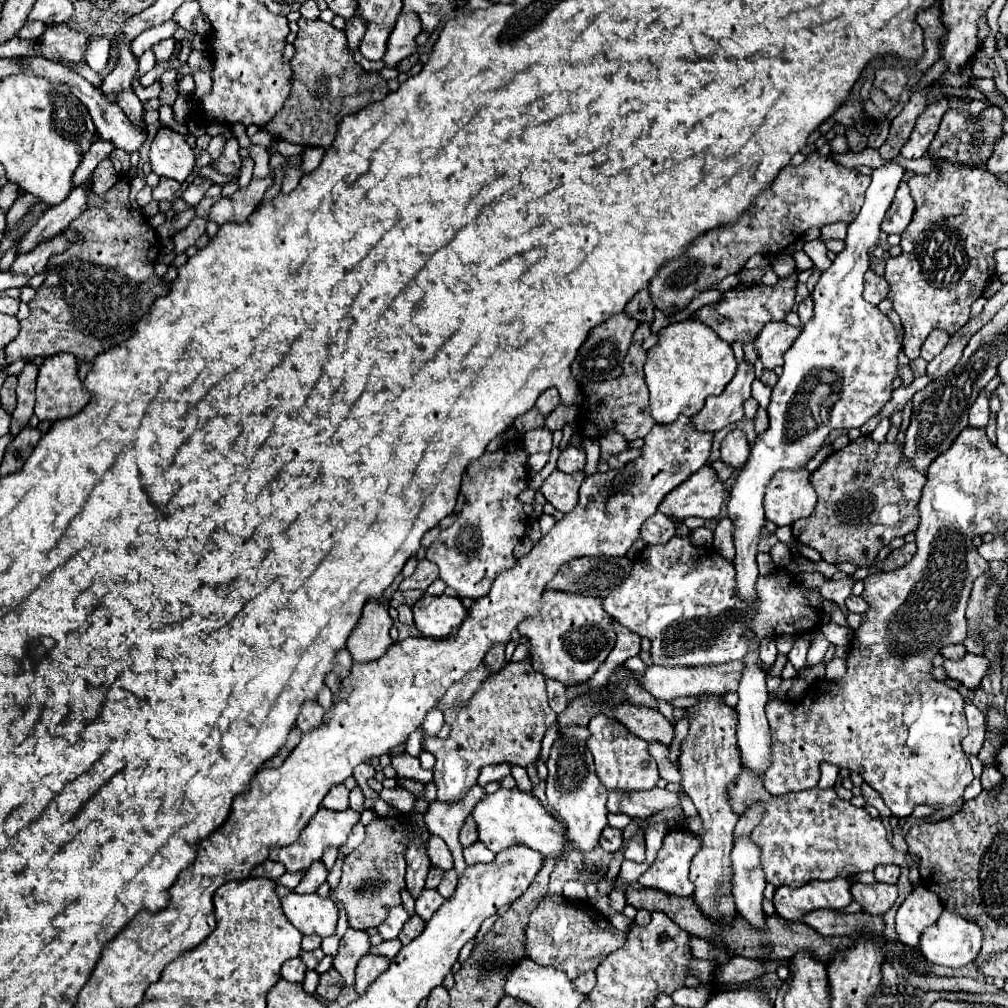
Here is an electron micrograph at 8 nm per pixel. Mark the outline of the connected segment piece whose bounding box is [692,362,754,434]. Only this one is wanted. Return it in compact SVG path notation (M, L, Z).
M742 362L736 376L720 396L710 396L698 416L692 418L692 426L698 432L710 432L726 428L744 418L744 400L750 398L750 384L754 382L754 366Z

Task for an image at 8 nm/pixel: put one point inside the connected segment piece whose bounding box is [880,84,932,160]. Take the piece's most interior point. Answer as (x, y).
(902, 125)

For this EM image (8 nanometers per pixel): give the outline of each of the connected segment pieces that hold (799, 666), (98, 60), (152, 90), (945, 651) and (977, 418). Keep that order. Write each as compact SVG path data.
M796 640L794 648L790 650L790 662L792 662L792 666L794 666L798 672L802 672L802 670L807 667L806 656L808 646L810 646L810 642L808 642L808 640Z
M90 36L90 44L86 50L86 64L98 74L104 72L104 64L110 58L110 38L108 36Z
M134 80L134 92L140 96L142 102L148 102L152 98L158 98L158 94L160 94L160 82L154 82L152 86L142 86L138 80Z
M950 644L942 648L942 656L950 658L950 660L958 660L962 656L966 656L966 648L962 648L962 644Z
M980 392L980 396L976 398L976 402L970 408L968 426L972 426L972 428L984 428L986 426L988 414L990 414L990 410L988 410L988 398L990 398L990 394Z

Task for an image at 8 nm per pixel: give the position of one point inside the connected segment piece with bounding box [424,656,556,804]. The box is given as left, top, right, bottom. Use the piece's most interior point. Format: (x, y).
(505, 720)

